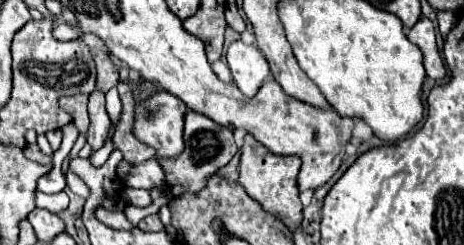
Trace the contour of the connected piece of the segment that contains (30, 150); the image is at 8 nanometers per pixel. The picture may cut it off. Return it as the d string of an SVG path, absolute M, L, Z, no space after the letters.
M31 130L31 132L27 132L27 146L25 146L25 156L29 158L29 160L35 160L35 162L39 162L39 164L51 164L51 156L45 156L41 150L39 150L39 146L37 146L37 134Z

